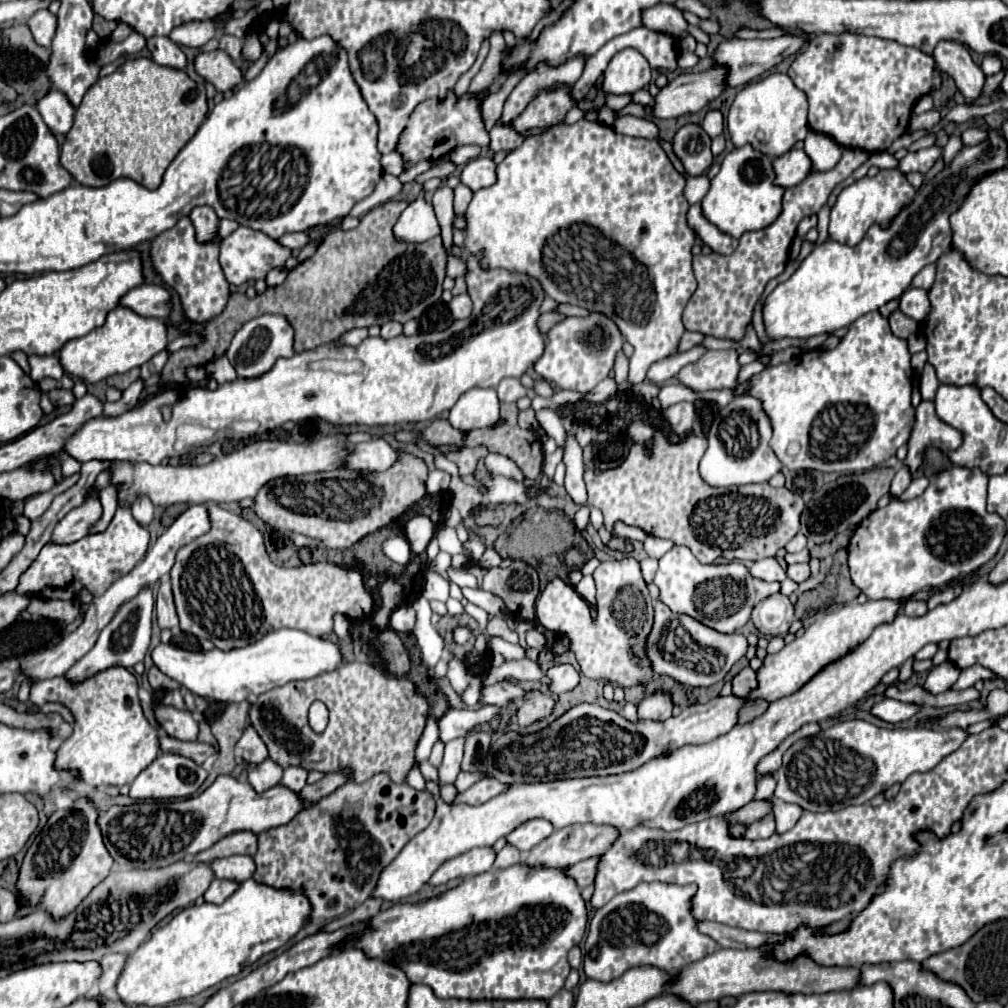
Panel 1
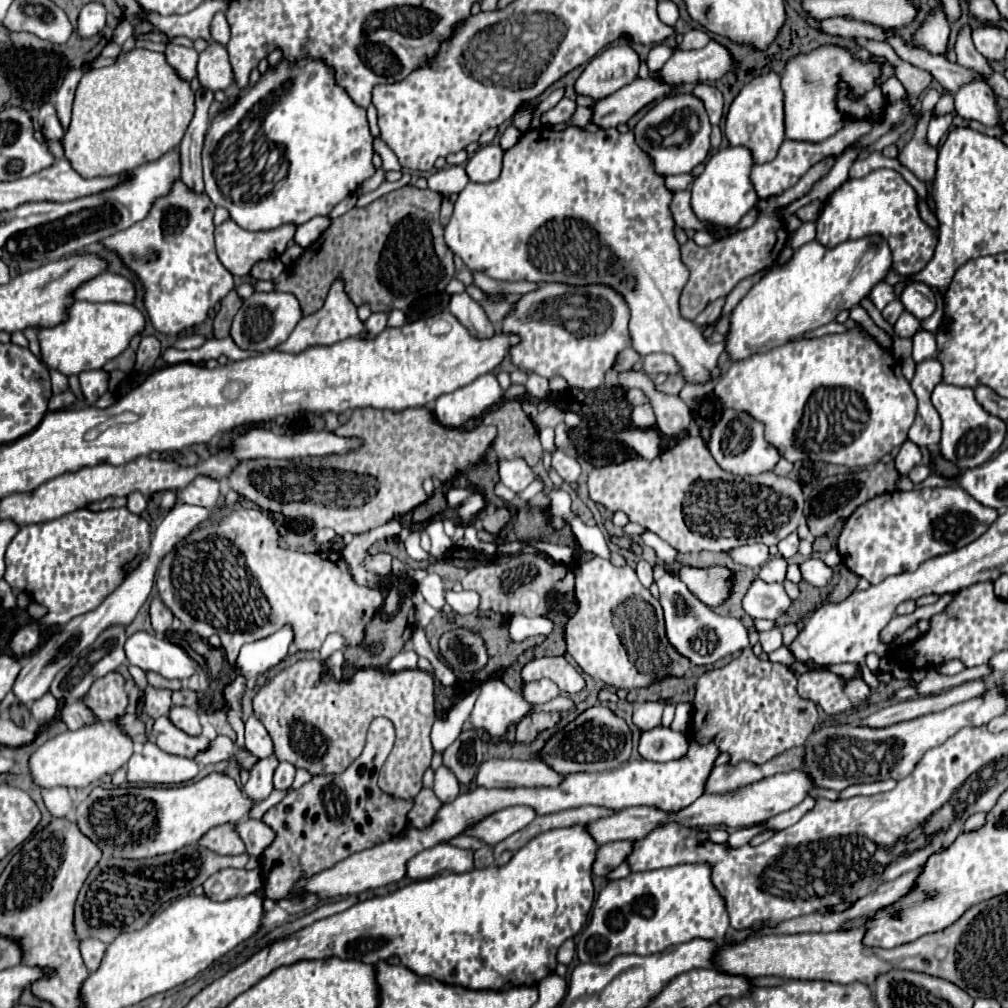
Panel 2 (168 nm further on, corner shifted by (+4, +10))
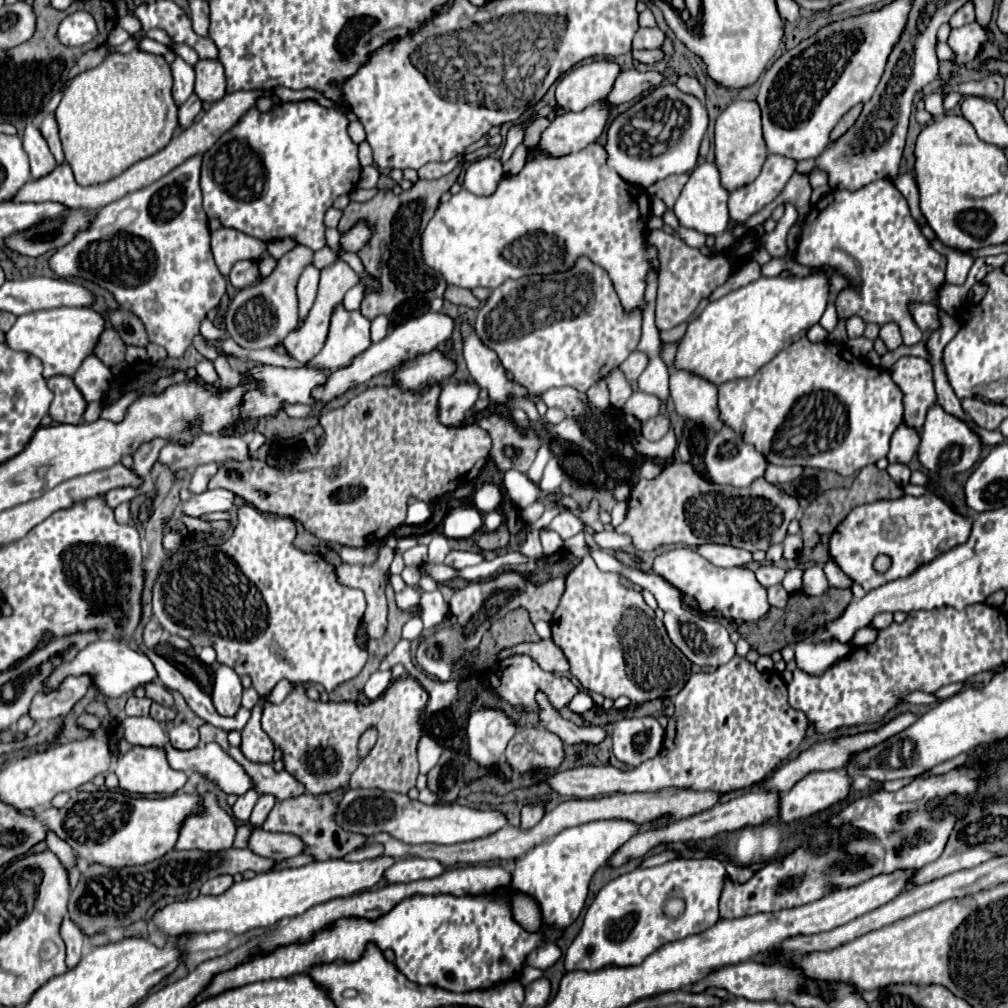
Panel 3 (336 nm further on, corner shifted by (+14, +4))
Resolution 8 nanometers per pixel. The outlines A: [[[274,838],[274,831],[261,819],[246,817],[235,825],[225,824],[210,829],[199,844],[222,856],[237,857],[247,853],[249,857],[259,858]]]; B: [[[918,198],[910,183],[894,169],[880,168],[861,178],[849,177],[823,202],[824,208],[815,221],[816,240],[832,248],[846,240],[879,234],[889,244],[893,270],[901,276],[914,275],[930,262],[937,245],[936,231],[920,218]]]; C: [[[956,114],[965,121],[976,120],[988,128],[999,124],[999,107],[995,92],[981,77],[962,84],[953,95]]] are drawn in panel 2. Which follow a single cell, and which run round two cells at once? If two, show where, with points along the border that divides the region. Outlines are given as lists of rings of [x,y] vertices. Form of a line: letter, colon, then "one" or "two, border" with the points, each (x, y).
A: two, border (235, 825), (234, 831), (243, 843), (245, 852)
B: one
C: one

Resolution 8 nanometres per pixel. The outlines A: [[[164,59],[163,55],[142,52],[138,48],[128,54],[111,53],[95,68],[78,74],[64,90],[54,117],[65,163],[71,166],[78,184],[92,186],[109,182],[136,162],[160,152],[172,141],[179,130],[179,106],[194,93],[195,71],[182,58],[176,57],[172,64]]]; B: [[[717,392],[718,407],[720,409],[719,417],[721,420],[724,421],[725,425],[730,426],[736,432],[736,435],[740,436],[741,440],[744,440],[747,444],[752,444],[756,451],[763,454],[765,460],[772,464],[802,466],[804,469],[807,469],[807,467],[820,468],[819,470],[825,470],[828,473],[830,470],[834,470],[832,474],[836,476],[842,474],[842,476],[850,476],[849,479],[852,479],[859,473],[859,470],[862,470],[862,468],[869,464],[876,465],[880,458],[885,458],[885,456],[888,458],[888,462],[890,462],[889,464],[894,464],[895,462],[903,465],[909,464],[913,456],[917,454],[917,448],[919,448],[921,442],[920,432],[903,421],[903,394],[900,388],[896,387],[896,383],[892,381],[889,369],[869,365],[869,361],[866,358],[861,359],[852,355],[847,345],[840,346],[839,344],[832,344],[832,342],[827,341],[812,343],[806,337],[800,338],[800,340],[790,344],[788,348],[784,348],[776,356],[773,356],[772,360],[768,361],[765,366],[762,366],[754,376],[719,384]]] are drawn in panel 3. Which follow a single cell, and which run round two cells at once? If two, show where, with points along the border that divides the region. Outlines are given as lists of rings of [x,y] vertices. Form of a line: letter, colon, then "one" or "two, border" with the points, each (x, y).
A: two, border (171, 64), (169, 66), (172, 76), (170, 92), (171, 98), (178, 107)
B: two, border (903, 421), (891, 433), (887, 456)

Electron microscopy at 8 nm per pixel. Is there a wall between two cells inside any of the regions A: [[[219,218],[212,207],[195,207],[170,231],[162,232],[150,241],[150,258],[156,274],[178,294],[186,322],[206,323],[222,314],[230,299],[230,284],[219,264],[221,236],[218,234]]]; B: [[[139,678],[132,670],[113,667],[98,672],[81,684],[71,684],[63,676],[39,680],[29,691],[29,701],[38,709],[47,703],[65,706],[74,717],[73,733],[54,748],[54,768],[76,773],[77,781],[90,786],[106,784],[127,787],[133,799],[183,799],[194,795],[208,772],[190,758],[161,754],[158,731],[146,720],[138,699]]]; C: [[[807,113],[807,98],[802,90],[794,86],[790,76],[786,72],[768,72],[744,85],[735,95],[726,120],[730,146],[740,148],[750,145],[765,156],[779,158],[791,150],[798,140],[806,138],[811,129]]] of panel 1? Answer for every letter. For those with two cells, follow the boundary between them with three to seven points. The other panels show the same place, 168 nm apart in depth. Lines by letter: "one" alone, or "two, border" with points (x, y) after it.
A: two, border (189, 216), (196, 237), (200, 241), (215, 240), (218, 242)
B: two, border (160, 754), (143, 770), (126, 786)
C: one

